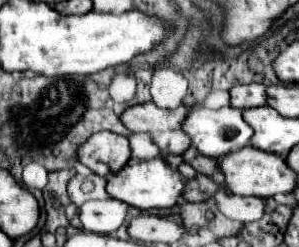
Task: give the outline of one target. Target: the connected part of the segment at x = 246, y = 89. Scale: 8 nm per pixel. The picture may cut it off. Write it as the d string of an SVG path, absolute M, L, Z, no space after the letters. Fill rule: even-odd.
M263 83L237 85L231 89L231 107L251 109L267 105L267 87Z

